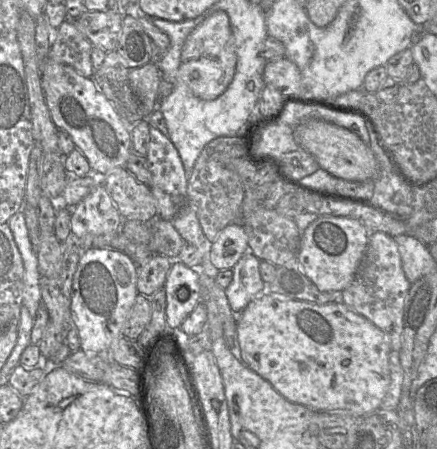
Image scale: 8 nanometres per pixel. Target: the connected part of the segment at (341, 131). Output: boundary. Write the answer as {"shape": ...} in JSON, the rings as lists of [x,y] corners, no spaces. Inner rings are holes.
{"shape":[[[309,119],[296,127],[294,139],[298,145],[310,153],[320,169],[351,182],[373,181],[379,172],[378,161],[371,150],[355,133],[320,119]]]}

